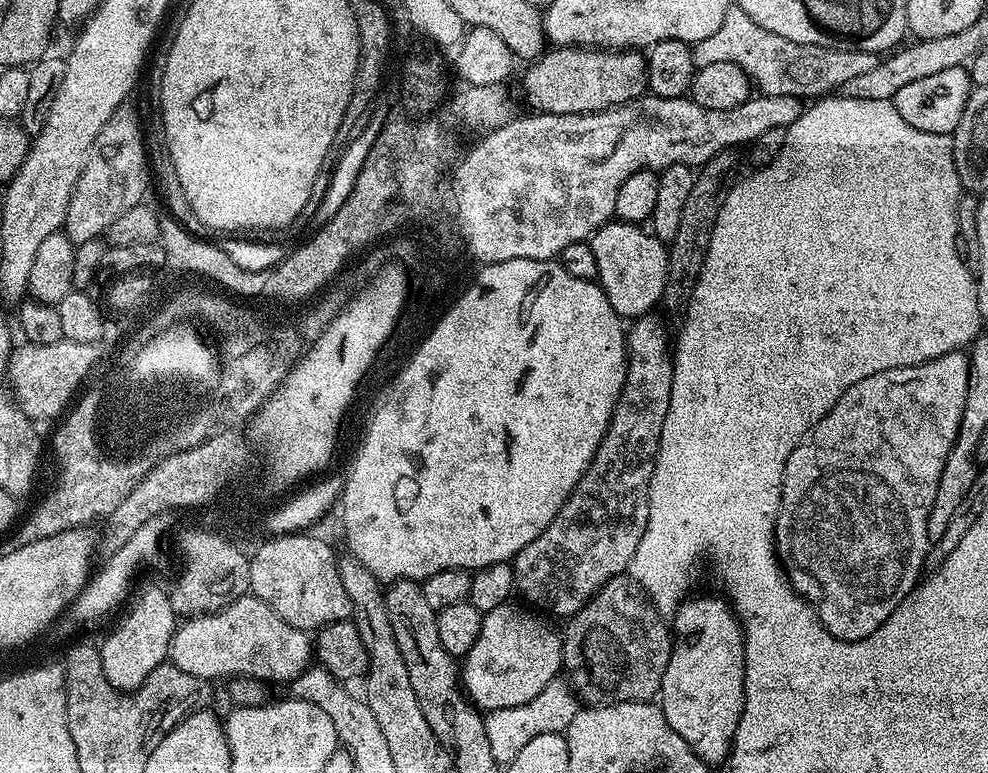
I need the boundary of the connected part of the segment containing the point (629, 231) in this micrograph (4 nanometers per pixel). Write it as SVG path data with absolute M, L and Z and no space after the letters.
M613 219L590 237L590 245L597 259L595 279L620 317L649 315L655 309L652 307L663 301L668 277L668 249L665 241L652 235L647 227Z

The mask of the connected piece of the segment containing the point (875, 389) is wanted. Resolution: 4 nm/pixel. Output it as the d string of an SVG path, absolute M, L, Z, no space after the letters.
M963 351L951 352L950 354L942 354L938 358L934 358L925 364L915 364L914 366L906 366L905 368L891 368L890 370L882 370L878 374L870 374L870 378L862 378L858 382L854 382L842 394L842 398L838 398L838 402L830 411L812 425L812 431L801 440L800 445L789 454L788 461L784 467L784 481L780 487L780 513L776 519L776 554L780 557L780 563L784 566L784 571L788 573L788 580L795 588L797 596L804 597L809 604L816 610L816 615L820 618L820 623L835 640L861 640L870 634L874 634L874 630L878 630L878 626L882 626L882 622L886 622L886 618L890 618L890 614L894 614L896 607L908 597L913 588L916 587L921 579L922 571L920 567L925 567L930 541L928 539L928 519L930 518L930 510L934 506L934 494L938 494L938 482L942 482L942 470L946 466L946 458L950 458L950 450L954 446L954 442L958 438L958 430L962 422L962 412L966 406L966 396L968 387L970 386L970 366L968 365L968 356Z

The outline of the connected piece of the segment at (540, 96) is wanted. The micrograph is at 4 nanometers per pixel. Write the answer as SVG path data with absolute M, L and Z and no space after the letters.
M556 46L531 61L524 72L524 96L533 113L590 114L637 100L648 86L648 61L640 50Z

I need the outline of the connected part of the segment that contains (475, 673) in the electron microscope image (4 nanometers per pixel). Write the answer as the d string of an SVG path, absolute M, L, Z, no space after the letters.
M509 602L483 613L478 642L474 642L474 646L470 646L468 653L462 657L460 678L464 695L481 713L522 706L530 702L530 698L538 698L551 680L561 675L564 662L561 633L555 632L546 621L539 620L544 618L535 611L524 608Z

